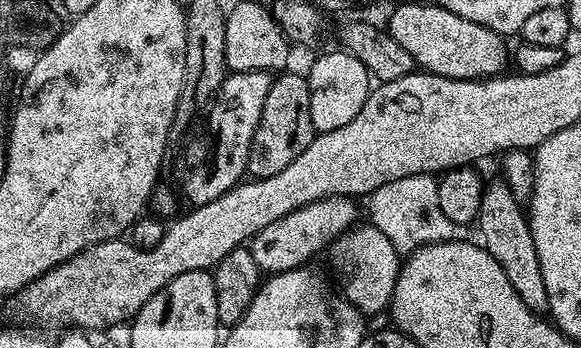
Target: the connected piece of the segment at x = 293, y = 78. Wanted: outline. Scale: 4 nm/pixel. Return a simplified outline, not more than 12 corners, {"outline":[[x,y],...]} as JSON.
{"outline":[[307,76],[273,80],[249,178],[278,175],[312,142]]}

